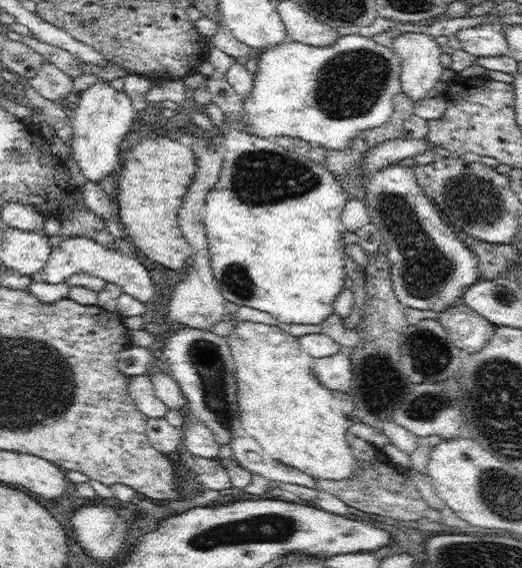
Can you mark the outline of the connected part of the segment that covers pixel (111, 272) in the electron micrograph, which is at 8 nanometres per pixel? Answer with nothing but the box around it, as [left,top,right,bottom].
[31,237,160,302]

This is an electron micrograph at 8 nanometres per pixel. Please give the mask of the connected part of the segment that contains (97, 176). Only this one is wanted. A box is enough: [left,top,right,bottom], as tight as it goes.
[66,81,137,184]

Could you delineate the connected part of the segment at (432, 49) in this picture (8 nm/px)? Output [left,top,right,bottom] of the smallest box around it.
[392,32,445,104]

